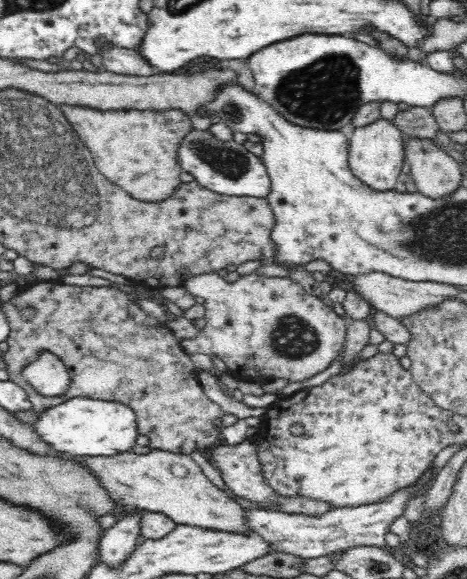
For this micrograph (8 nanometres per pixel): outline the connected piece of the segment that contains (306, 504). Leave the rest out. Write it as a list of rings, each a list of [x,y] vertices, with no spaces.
[[[249,439],[243,443],[239,443],[239,445],[226,445],[220,442],[215,449],[206,453],[210,454],[210,452],[212,452],[213,462],[215,462],[217,470],[219,470],[221,476],[223,476],[227,487],[229,487],[235,495],[239,495],[239,497],[243,497],[243,499],[247,499],[247,501],[253,501],[259,508],[282,510],[285,513],[301,513],[305,515],[321,515],[333,508],[327,505],[327,502],[313,498],[305,498],[303,496],[297,496],[296,498],[279,496],[279,494],[264,481],[260,459],[257,458],[257,448],[254,447],[252,441]]]

